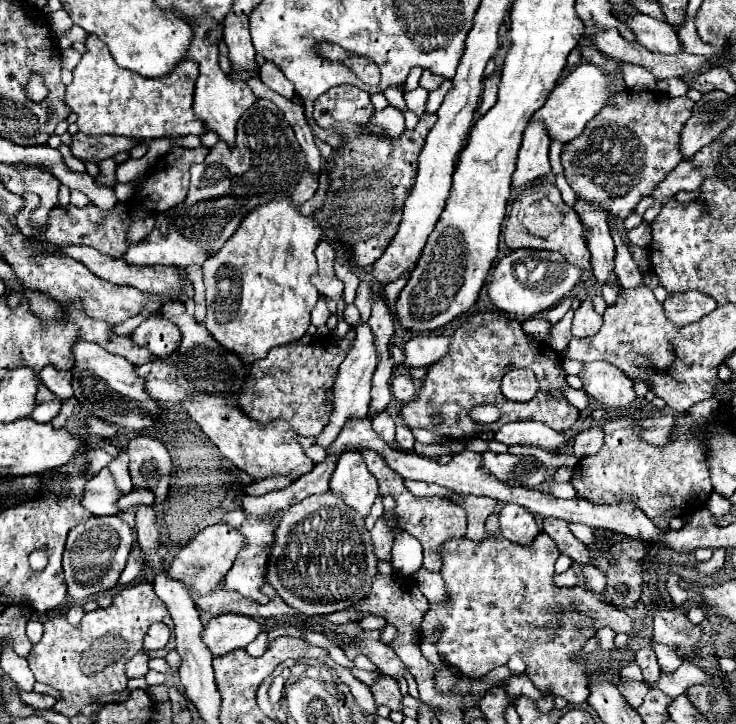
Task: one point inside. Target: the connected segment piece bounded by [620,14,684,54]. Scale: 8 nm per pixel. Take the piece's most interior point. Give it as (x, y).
(659, 37)

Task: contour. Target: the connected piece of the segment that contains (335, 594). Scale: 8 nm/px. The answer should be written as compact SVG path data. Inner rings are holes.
M324 492L304 498L302 502L290 506L288 510L280 510L278 514L264 514L262 520L278 518L274 540L268 546L270 556L266 562L264 580L274 586L274 590L282 596L282 600L298 610L304 616L324 616L336 610L350 608L352 604L360 604L372 588L372 578L376 576L378 558L374 556L374 546L370 538L370 530L364 524L364 516L360 516L354 508L344 504L338 492Z

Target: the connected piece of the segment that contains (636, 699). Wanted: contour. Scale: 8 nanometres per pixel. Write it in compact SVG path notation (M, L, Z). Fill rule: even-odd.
M634 680L634 684L620 684L618 686L620 688L620 692L624 694L624 698L627 698L628 704L632 704L632 708L638 708L640 704L642 704L642 700L644 700L644 696L648 694L648 686L646 686L646 682L636 682Z

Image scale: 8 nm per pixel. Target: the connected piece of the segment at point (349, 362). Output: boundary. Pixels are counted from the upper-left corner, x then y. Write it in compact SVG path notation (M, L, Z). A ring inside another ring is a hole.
M360 322L358 326L354 326L354 340L350 342L346 360L340 364L338 368L338 376L334 382L334 412L330 416L330 422L326 424L324 432L316 438L316 444L322 448L328 448L336 436L340 434L340 428L344 426L344 420L348 420L348 416L366 416L370 410L370 384L372 384L372 376L374 370L378 366L378 356L376 356L376 346L374 346L374 334L372 328L368 326L368 322Z

